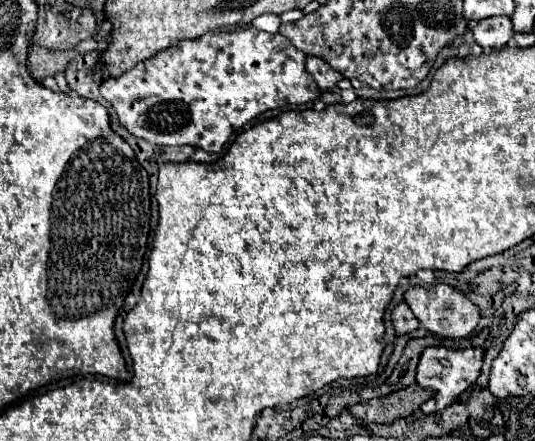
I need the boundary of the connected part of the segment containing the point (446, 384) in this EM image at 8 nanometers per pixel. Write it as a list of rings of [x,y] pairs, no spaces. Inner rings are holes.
[[[442,346],[426,348],[420,356],[420,362],[418,362],[416,382],[422,388],[432,388],[434,398],[420,406],[422,412],[444,410],[448,404],[454,402],[454,398],[458,398],[468,386],[472,386],[476,382],[476,378],[480,376],[482,356],[484,356],[484,348],[466,348],[466,350],[448,350],[448,348],[442,348]]]

